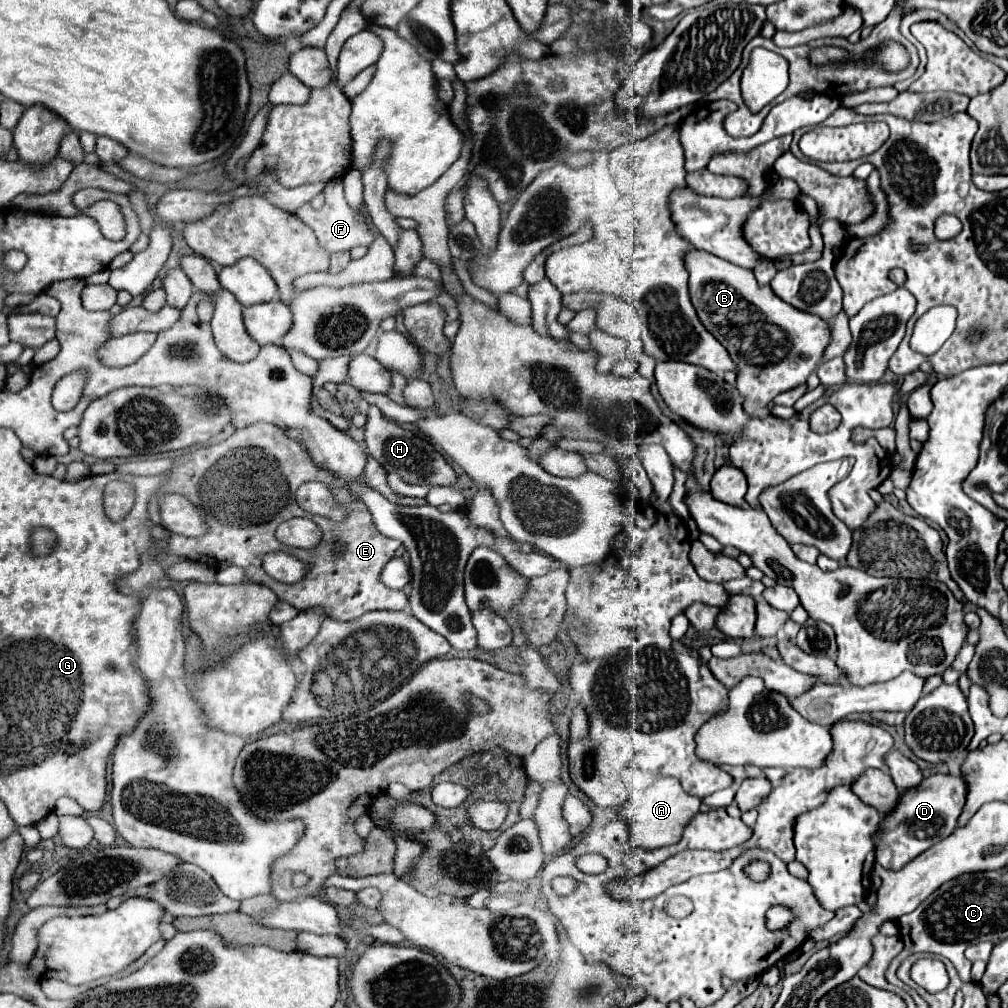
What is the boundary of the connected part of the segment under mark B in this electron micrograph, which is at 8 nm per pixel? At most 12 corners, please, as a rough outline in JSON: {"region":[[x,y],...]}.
{"region":[[691,249],[689,297],[753,419],[817,369],[833,325]]}

